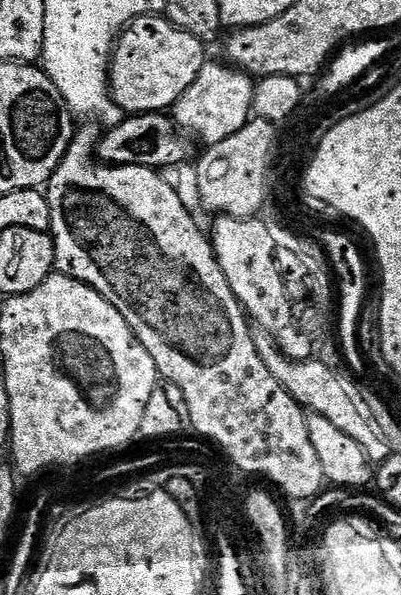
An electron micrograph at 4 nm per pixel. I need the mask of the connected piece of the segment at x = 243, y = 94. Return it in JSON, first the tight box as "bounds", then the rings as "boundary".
{"bounds":[173,61,255,147],"boundary":[[[204,61],[197,80],[185,88],[173,107],[175,125],[192,139],[203,141],[204,147],[215,146],[233,136],[233,132],[240,130],[252,117],[255,105],[255,82],[251,75],[220,62]]]}

